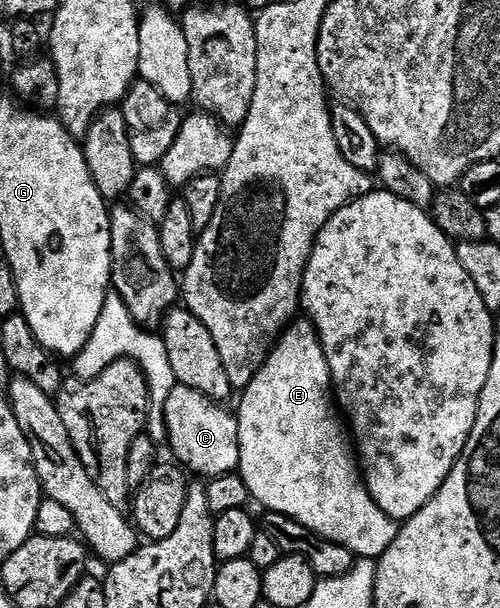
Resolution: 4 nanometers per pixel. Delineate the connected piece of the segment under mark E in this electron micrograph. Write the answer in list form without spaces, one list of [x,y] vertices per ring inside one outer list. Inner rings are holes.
[[[300,317],[289,322],[276,340],[262,369],[258,369],[241,395],[244,396],[240,399],[240,411],[235,412],[240,442],[238,473],[246,481],[249,496],[255,502],[257,499],[264,509],[297,519],[306,525],[308,531],[350,549],[353,555],[361,559],[379,560],[386,549],[390,549],[398,523],[382,513],[382,509],[378,509],[370,497],[364,485],[353,440],[346,434],[341,416],[335,410],[328,411],[328,406],[334,403],[332,374],[320,344],[320,335],[311,319]]]

